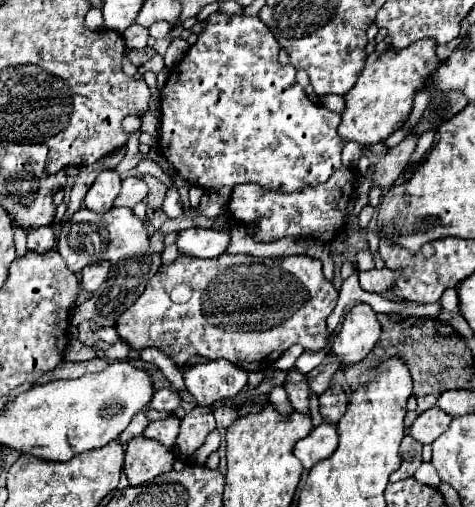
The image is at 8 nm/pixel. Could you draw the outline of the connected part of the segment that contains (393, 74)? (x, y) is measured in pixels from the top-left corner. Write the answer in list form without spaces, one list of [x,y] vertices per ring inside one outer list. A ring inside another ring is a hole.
[[[419,40],[403,50],[387,48],[367,56],[367,62],[355,82],[355,86],[343,96],[345,110],[337,128],[341,140],[353,140],[359,144],[383,142],[393,130],[397,130],[413,108],[413,94],[423,86],[423,80],[439,66],[433,40]]]

